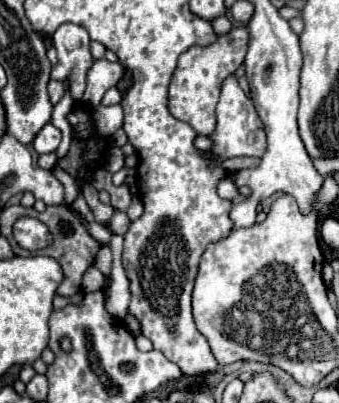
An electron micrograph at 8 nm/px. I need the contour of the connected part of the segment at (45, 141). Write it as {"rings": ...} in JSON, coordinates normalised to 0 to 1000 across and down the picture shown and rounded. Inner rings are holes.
{"rings":[[[139,305],[115,330],[109,340],[97,345],[97,365],[103,375],[121,385],[121,380],[150,380],[150,375],[168,375],[180,355],[180,325],[168,315],[156,315],[150,305]]]}

